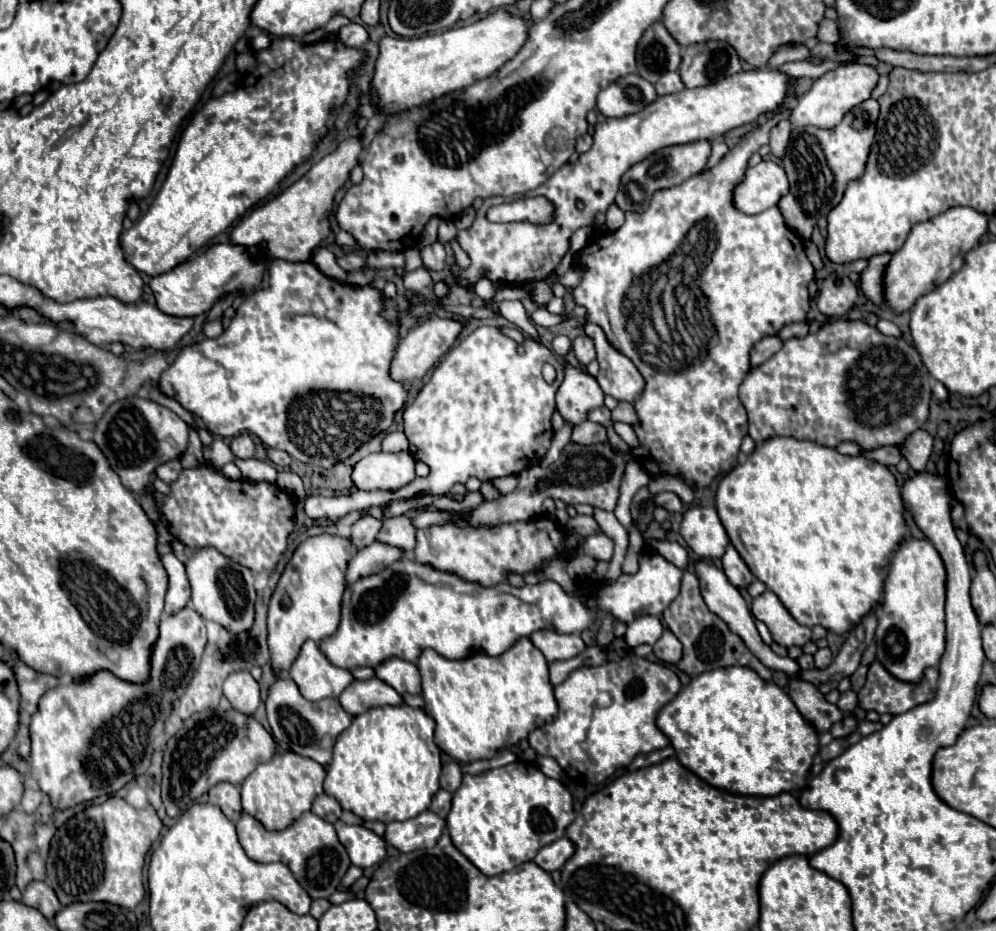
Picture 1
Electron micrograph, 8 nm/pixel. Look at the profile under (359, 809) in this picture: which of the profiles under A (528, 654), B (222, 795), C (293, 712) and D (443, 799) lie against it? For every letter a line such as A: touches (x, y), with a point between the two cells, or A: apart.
A: touches (434, 730)
B: apart
C: touches (335, 742)
D: touches (433, 796)

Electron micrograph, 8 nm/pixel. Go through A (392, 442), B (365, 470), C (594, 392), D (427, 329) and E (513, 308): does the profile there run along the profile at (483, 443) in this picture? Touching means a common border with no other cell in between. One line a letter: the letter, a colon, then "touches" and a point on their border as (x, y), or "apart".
A: touches (407, 439)
B: touches (385, 490)
C: touches (558, 387)
D: touches (442, 357)
E: touches (533, 339)

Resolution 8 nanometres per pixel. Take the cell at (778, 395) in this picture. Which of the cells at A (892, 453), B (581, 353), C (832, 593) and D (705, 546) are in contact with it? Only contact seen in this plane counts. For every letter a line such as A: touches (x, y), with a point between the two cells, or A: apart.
A: touches (881, 446)
B: apart
C: touches (797, 439)
D: apart

